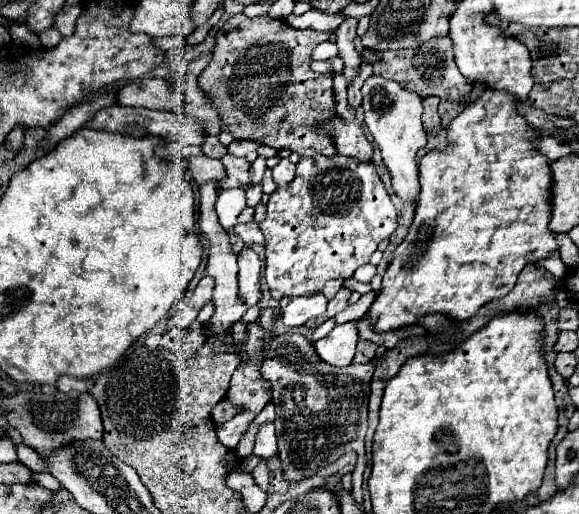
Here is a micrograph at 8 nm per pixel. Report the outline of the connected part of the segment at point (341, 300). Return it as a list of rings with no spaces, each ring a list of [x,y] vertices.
[[[341,288],[341,290],[337,292],[337,296],[329,302],[327,310],[325,310],[319,318],[315,318],[315,326],[319,326],[319,324],[321,324],[321,322],[325,322],[327,318],[333,318],[333,316],[335,316],[335,314],[339,314],[343,308],[347,308],[347,304],[349,304],[349,296],[351,296],[351,290]]]

